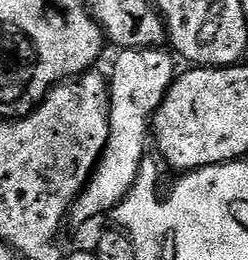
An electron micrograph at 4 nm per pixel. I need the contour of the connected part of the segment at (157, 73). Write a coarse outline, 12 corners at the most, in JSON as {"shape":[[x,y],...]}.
{"shape":[[167,48],[126,49],[110,72],[110,139],[71,224],[111,214],[150,153],[178,76]]}

